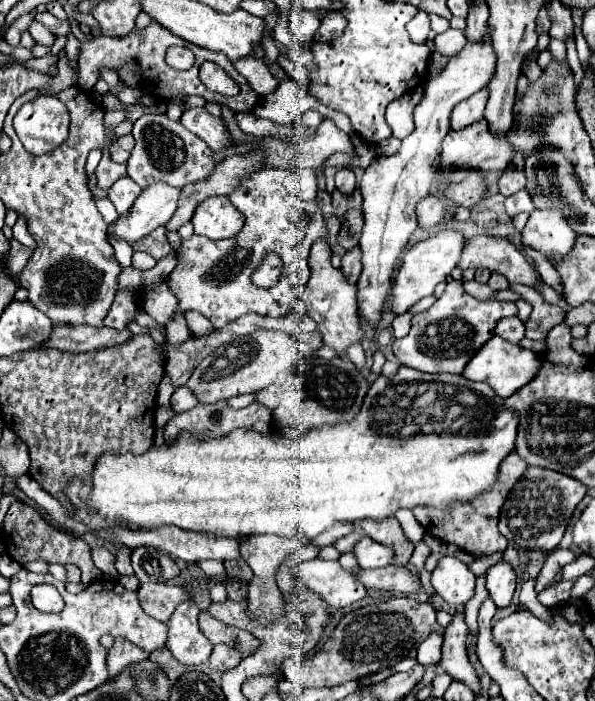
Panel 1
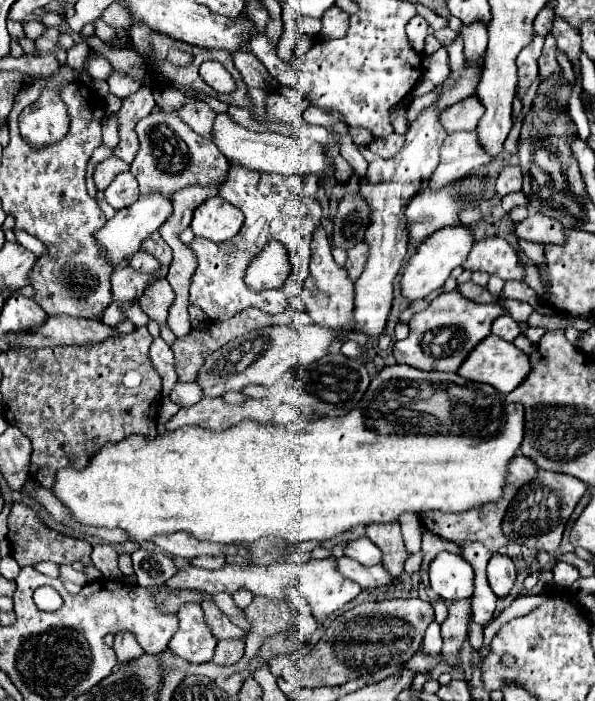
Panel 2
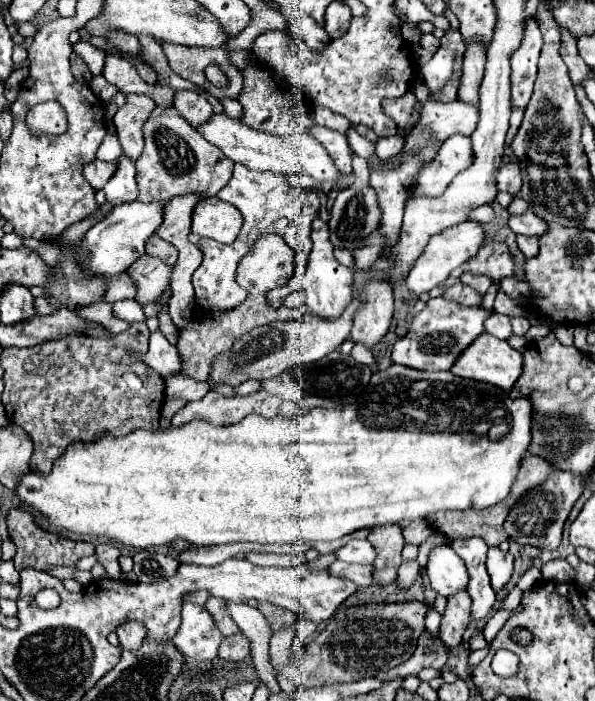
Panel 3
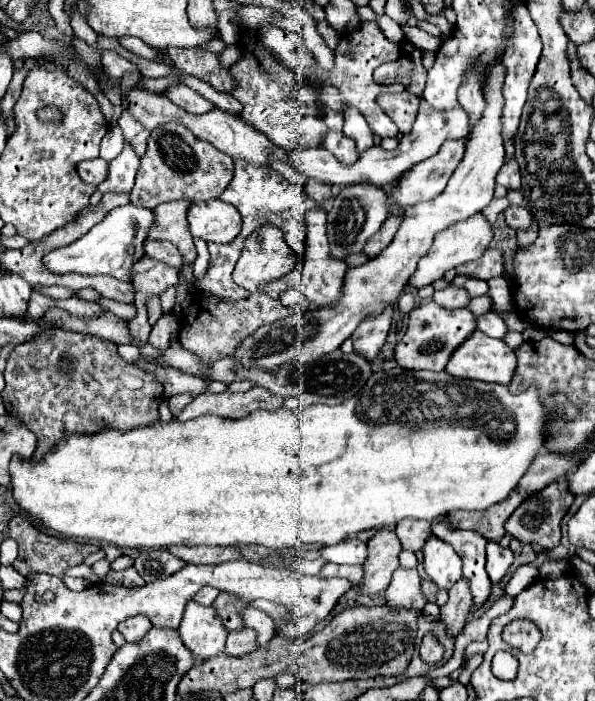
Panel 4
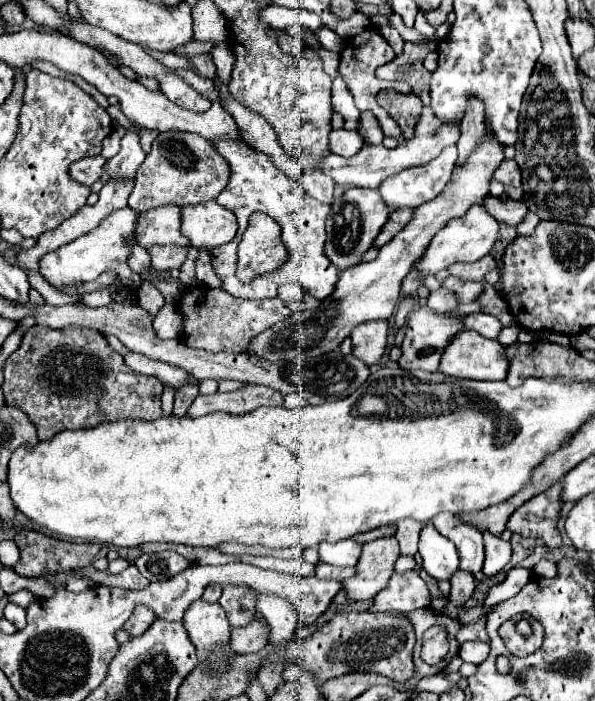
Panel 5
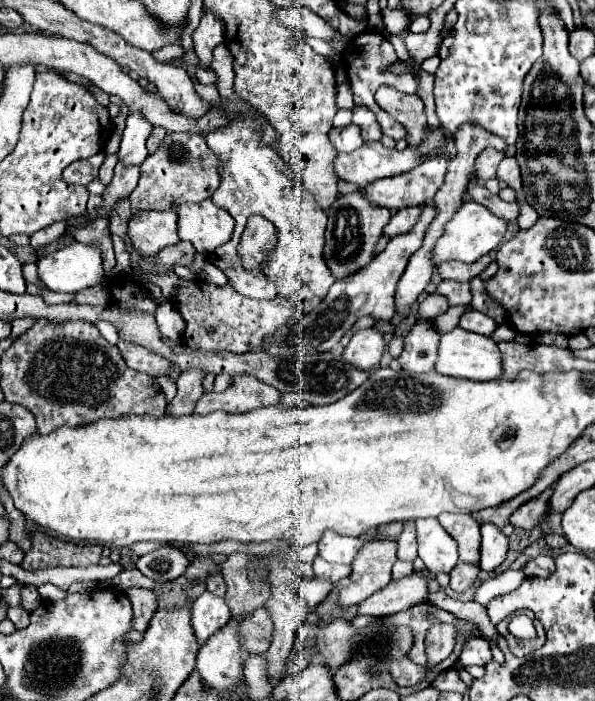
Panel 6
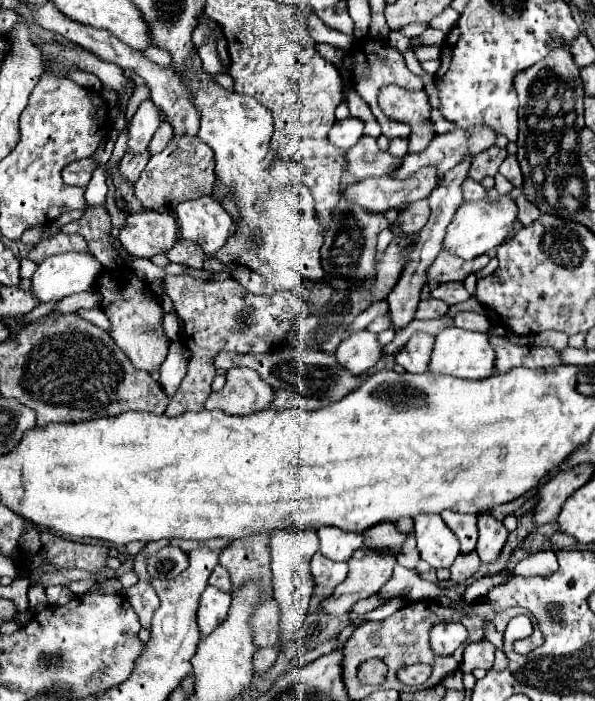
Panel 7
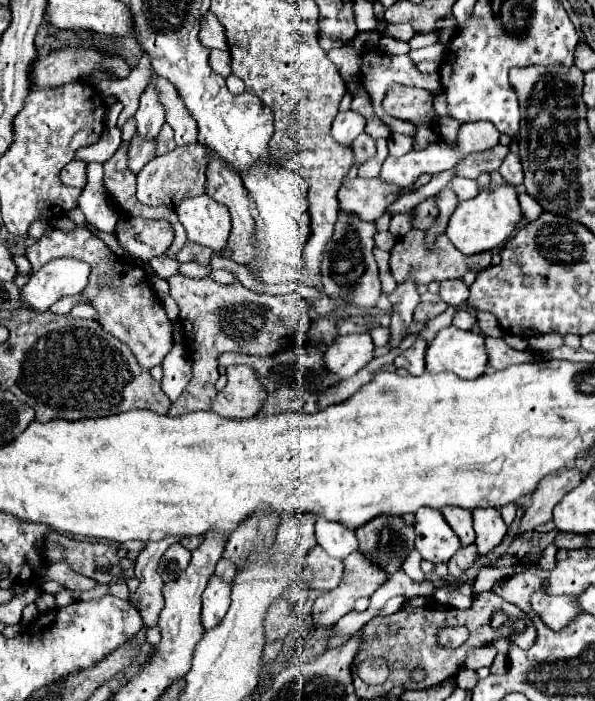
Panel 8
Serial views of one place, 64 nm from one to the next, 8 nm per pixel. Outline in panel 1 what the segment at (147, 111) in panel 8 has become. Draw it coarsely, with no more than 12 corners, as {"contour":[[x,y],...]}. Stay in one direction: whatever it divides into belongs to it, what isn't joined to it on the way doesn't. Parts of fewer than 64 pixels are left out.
{"contour":[[130,178],[118,180],[108,198],[120,216],[128,216],[140,188]]}

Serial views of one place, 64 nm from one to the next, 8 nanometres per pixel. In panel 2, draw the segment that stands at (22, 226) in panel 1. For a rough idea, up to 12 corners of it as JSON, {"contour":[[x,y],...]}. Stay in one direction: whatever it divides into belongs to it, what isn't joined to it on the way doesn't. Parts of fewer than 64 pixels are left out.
{"contour":[[14,230],[26,250],[38,258],[46,254],[46,246],[24,230]]}

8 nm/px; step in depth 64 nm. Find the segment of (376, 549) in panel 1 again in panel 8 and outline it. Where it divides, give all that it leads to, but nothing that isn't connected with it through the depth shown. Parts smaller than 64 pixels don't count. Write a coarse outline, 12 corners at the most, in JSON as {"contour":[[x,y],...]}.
{"contour":[[316,520],[316,540],[336,560],[358,550],[354,530]]}

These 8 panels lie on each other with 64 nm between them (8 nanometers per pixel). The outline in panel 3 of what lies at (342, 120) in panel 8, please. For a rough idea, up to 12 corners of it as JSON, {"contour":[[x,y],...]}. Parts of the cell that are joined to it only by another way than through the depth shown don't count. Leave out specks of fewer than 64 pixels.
{"contour":[[312,126],[340,174],[352,172],[352,150],[344,134]]}

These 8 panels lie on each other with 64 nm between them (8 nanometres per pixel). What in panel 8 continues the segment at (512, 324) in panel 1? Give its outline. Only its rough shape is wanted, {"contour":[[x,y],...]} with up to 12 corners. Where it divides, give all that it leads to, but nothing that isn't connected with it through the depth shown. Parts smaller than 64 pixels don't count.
{"contour":[[468,310],[454,314],[454,326],[462,330],[476,328],[476,316]]}

